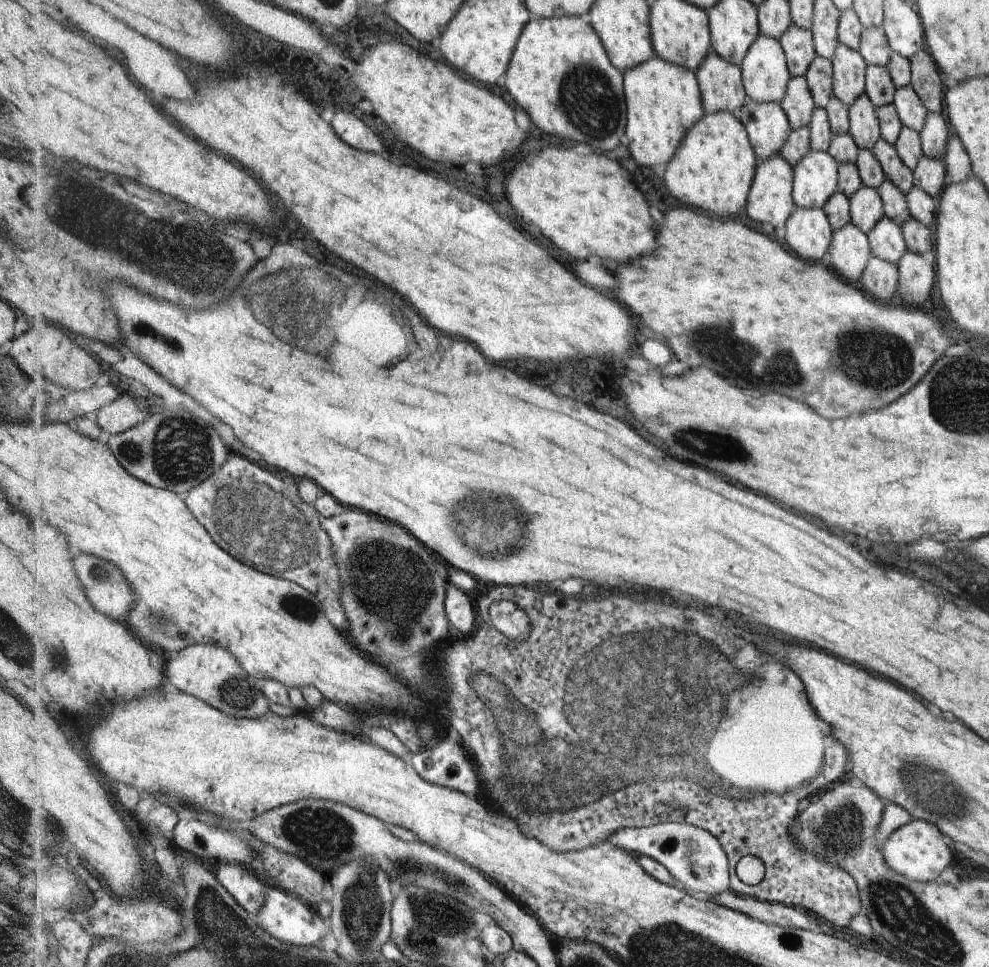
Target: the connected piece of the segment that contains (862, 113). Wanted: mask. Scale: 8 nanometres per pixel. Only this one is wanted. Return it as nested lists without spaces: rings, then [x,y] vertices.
[[[867,95],[861,96],[856,104],[849,107],[850,134],[859,149],[873,151],[873,148],[876,148],[877,140],[880,139],[876,108]]]

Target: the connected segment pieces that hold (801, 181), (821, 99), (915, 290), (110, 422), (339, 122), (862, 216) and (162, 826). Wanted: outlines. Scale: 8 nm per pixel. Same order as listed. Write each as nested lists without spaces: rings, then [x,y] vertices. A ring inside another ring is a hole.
[[[809,150],[794,167],[793,200],[800,208],[821,208],[840,187],[840,163],[830,153]]]
[[[821,56],[815,58],[806,78],[808,79],[809,89],[814,97],[816,108],[826,108],[831,96],[834,96],[832,60]]]
[[[906,251],[897,260],[896,269],[899,270],[899,283],[896,285],[896,295],[907,306],[918,306],[927,296],[933,286],[933,266],[921,258],[917,252]]]
[[[121,392],[115,400],[97,411],[97,421],[102,430],[112,436],[139,426],[150,415],[150,412],[147,414],[145,409],[139,408],[131,396]]]
[[[339,112],[333,118],[333,126],[335,126],[337,134],[345,142],[353,144],[355,148],[377,152],[377,154],[385,152],[385,146],[383,146],[381,138],[363,120],[359,120],[357,116],[353,116],[351,112]]]
[[[866,185],[861,186],[849,200],[852,202],[852,224],[868,234],[884,215],[883,202],[880,201],[877,190]]]
[[[162,798],[139,800],[137,814],[145,828],[159,829],[169,836],[174,832],[174,828],[181,819],[178,811],[164,802]]]

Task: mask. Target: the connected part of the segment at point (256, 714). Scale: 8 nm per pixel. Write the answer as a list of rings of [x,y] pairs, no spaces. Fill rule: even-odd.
[[[211,643],[188,646],[167,660],[166,676],[176,688],[235,718],[256,719],[268,714],[269,699],[261,690],[261,682],[242,667],[228,648]]]

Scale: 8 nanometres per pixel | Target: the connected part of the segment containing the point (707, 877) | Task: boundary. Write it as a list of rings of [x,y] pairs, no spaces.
[[[660,823],[649,827],[627,827],[616,832],[608,843],[636,856],[646,855],[661,862],[677,885],[693,896],[713,901],[731,890],[730,861],[720,839],[708,829],[684,823]]]

